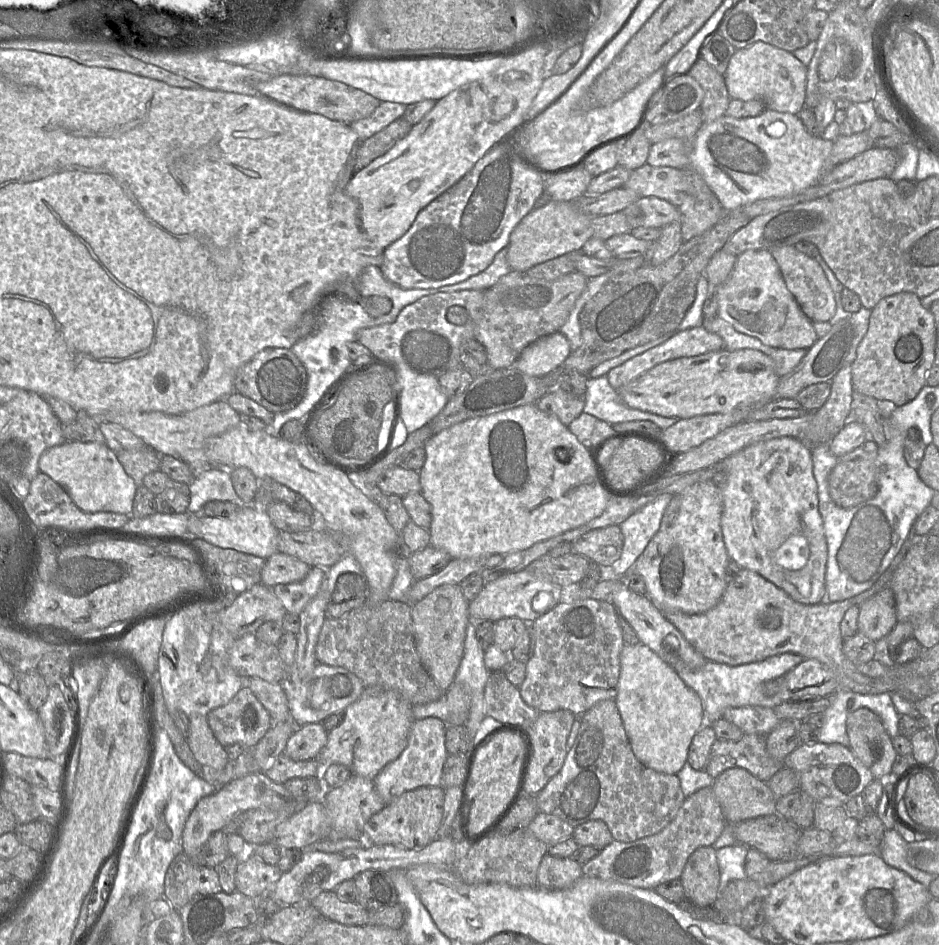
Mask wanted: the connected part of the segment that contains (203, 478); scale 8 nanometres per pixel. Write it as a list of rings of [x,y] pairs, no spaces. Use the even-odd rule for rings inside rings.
[[[203,468],[197,471],[190,483],[188,512],[201,514],[203,506],[210,501],[240,503],[232,485],[230,472],[223,468]]]

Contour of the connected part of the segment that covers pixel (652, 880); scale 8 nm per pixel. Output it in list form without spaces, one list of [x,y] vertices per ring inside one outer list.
[[[712,786],[702,788],[685,798],[674,819],[660,832],[633,842],[614,840],[601,853],[582,865],[584,876],[615,881],[637,888],[655,889],[670,880],[679,879],[692,853],[702,846],[712,846],[727,825]]]

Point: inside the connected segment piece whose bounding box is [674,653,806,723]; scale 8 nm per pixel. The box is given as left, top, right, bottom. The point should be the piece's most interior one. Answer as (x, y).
(720, 686)

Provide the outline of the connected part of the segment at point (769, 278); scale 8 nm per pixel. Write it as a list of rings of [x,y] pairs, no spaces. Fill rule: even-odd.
[[[748,250],[736,257],[725,283],[712,288],[718,302],[718,317],[738,332],[782,349],[810,349],[818,340],[813,323],[802,312],[788,290],[779,266],[769,251]]]

